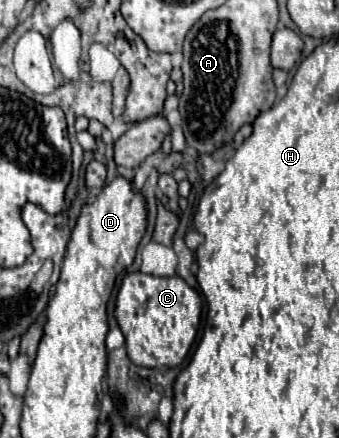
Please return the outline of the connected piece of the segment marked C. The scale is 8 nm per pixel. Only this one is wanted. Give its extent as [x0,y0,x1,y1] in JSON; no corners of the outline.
[117,271,201,367]

